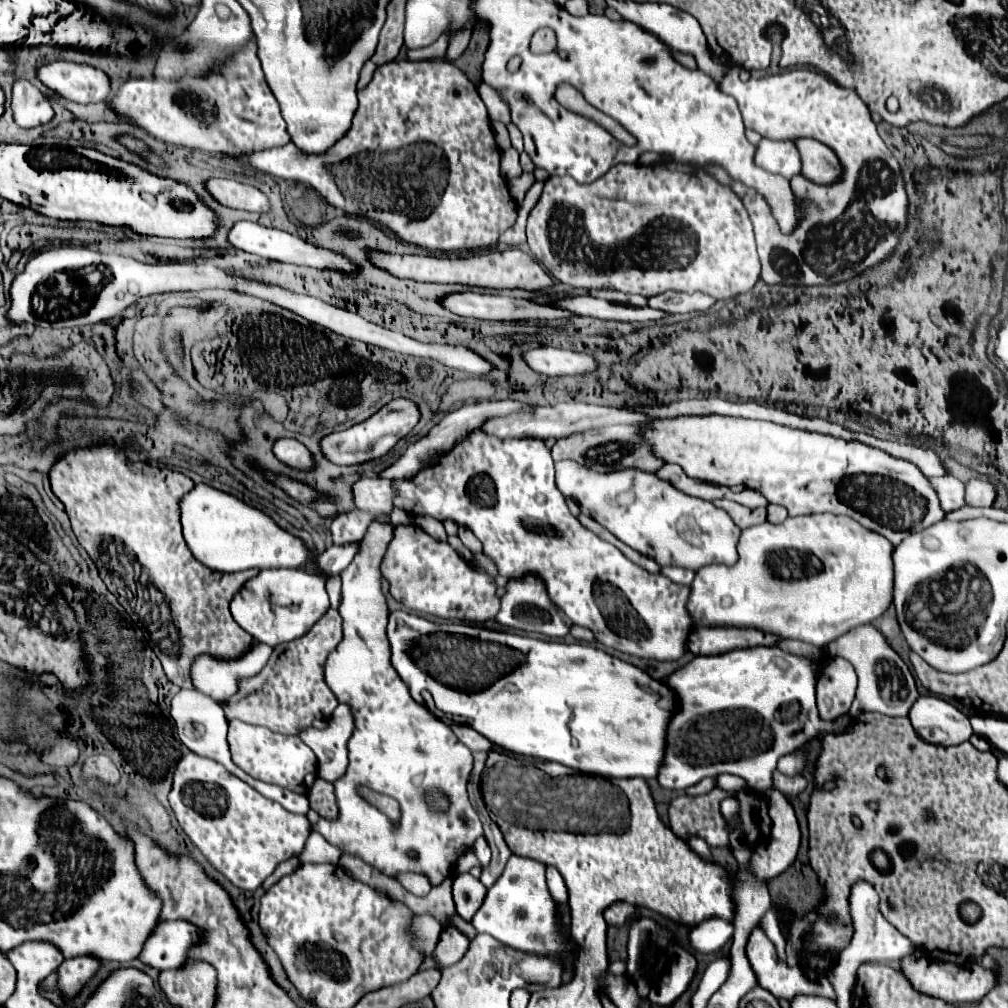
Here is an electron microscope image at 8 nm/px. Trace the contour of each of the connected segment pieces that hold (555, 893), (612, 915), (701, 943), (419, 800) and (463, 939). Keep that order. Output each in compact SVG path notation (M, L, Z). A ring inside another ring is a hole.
M547 866L547 886L549 886L549 890L551 890L551 896L553 896L555 900L559 900L559 904L567 902L565 882L563 882L559 870L553 868L553 866Z
M615 902L611 904L607 910L605 910L605 922L609 926L621 926L625 924L625 920L635 912L635 906L633 904L627 904L627 902Z
M711 918L707 924L699 924L689 932L689 944L701 954L713 954L732 938L733 930L720 918Z
M373 522L363 538L363 548L357 552L353 562L341 572L343 580L343 598L341 598L341 618L343 618L343 640L335 648L335 652L329 654L325 662L325 680L327 686L335 692L339 702L347 702L353 708L355 716L355 730L347 742L349 748L349 766L343 778L335 780L335 796L339 804L339 816L335 820L319 820L313 829L319 830L331 844L341 846L345 854L357 854L367 864L379 868L387 876L395 876L397 872L423 872L429 876L431 884L441 884L457 866L457 860L461 854L473 848L473 842L483 836L481 820L477 812L473 810L469 796L467 796L467 780L473 768L473 756L471 750L461 744L451 728L441 722L437 716L433 716L425 704L419 704L411 698L407 684L399 680L399 674L391 666L391 648L387 640L387 602L381 592L381 572L379 564L381 558L393 538L393 524L391 522ZM367 786L373 792L391 796L401 806L401 818L399 824L393 824L381 810L377 810L373 804L369 804L363 796L359 796L357 788ZM433 788L445 792L451 800L451 808L447 812L439 812L427 806L425 794ZM409 850L415 850L419 856L417 860L411 860L407 856Z
M457 928L443 930L443 934L437 942L437 948L435 948L435 958L437 958L439 966L445 968L445 966L459 962L461 956L467 952L467 946L469 946L469 940L461 930L457 930Z

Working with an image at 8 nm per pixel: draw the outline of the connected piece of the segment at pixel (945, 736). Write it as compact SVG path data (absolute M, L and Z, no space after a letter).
M921 704L913 706L909 712L909 720L913 726L915 726L915 710L921 710L919 714L925 714L935 722L941 720L939 724L933 724L931 732L925 730L925 734L919 734L921 740L925 740L925 742L931 742L937 746L955 746L955 744L969 740L969 736L973 734L969 718L953 706L951 708L947 708L947 706L933 708L933 706L921 706Z

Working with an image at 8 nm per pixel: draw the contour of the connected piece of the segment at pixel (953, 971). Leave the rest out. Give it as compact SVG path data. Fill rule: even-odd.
M913 955L905 956L903 960L903 972L909 976L909 980L913 982L913 986L919 990L919 992L925 992L933 998L941 998L945 1002L959 1002L959 1004L967 1004L967 1002L979 1002L981 996L985 996L993 984L997 982L995 976L981 968L979 964L971 962L971 964L963 964L963 966L957 966L951 962L937 962L937 960L930 960L926 956L915 960Z

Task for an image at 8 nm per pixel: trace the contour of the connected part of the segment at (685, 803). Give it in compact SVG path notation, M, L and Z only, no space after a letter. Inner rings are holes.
M713 788L701 796L677 796L669 806L669 828L683 840L695 834L709 846L725 846L729 828L719 812L719 804L727 794L721 788Z

